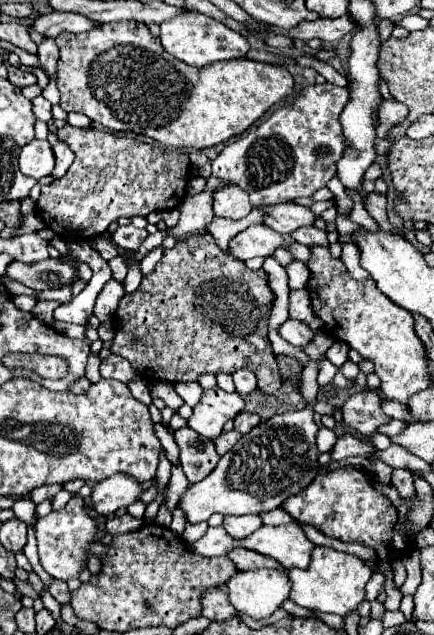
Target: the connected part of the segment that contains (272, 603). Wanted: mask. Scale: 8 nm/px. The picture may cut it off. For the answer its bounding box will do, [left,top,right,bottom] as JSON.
[226,568,290,618]

